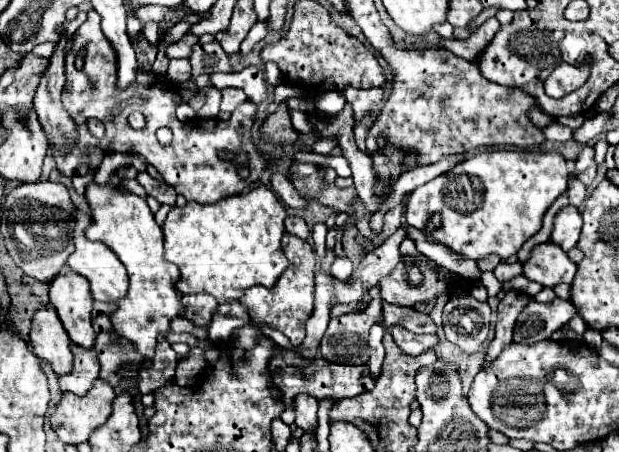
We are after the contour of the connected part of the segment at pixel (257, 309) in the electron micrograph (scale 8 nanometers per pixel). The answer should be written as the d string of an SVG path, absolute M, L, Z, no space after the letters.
M287 233L283 235L283 251L287 255L289 261L295 261L295 257L301 261L301 263L291 263L283 273L281 277L277 279L277 283L271 287L271 289L265 289L265 287L253 287L253 289L247 289L245 295L241 297L241 303L249 307L249 315L255 323L267 323L271 329L279 329L281 333L285 333L291 341L293 347L299 347L305 339L305 321L311 317L313 313L313 273L315 273L315 253L313 253L313 247Z

